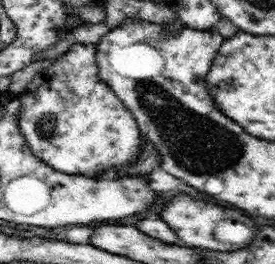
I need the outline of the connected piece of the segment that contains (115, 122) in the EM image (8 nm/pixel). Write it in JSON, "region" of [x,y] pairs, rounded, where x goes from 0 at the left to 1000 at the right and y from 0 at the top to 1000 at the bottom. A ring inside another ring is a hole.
{"region":[[[269,163],[233,205],[211,212],[189,246],[131,277],[87,345],[73,348],[73,383],[80,383],[80,394],[73,394],[73,424],[65,424],[65,473],[73,473],[73,496],[80,496],[80,511],[87,511],[87,530],[102,542],[109,572],[131,580],[135,595],[145,595],[153,610],[189,629],[189,636],[218,652],[240,652],[240,659],[349,667],[349,659],[364,659],[378,644],[451,644],[451,636],[465,636],[458,621],[495,614],[495,598],[502,598],[502,583],[516,568],[516,504],[495,451],[473,417],[458,409],[458,398],[429,371],[429,360],[393,326],[393,314],[364,295],[345,212],[345,167]]]}

